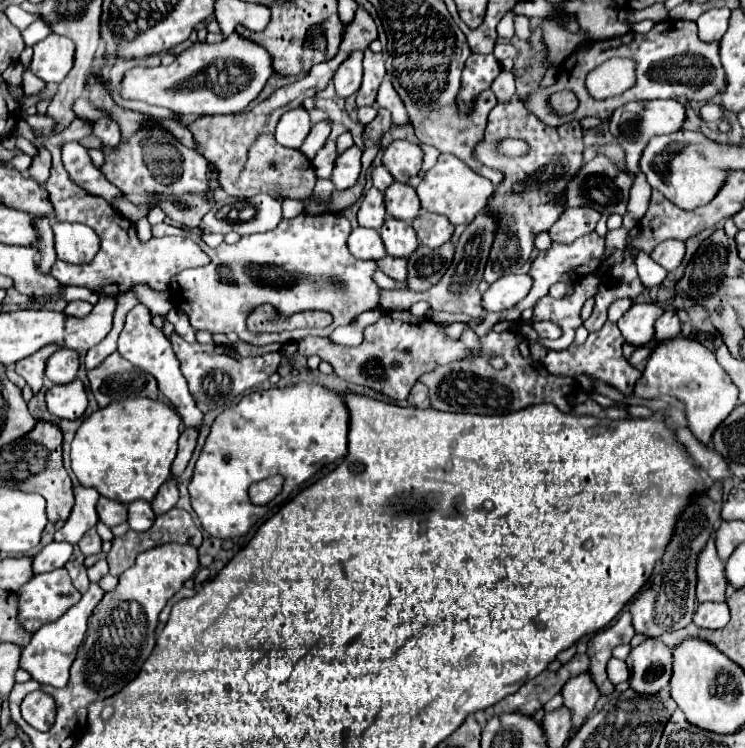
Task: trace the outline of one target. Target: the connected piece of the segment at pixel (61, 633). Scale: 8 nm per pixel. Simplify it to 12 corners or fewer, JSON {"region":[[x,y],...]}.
{"region":[[97,584],[21,652],[33,680],[63,688],[105,592]]}

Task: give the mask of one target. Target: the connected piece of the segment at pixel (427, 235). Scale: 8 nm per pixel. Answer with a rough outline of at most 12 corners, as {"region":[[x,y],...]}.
{"region":[[421,210],[413,228],[421,244],[439,248],[455,226],[441,214]]}

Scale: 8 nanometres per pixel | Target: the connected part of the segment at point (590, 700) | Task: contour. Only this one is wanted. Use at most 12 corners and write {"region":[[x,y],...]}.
{"region":[[587,672],[567,680],[561,694],[577,732],[601,698]]}

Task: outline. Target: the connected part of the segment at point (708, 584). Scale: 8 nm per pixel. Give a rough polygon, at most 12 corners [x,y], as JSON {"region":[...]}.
{"region":[[713,538],[697,564],[697,600],[723,602],[727,576]]}

